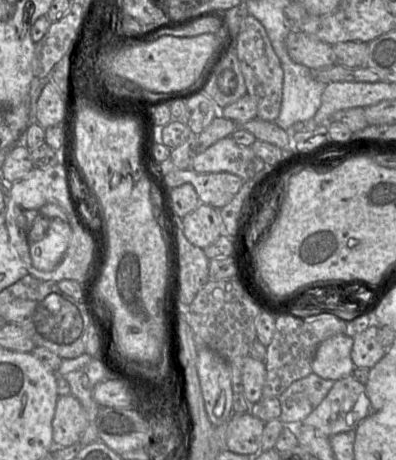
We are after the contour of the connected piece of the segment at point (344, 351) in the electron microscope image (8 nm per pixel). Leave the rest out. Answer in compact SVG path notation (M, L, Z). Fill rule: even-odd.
M346 334L331 336L320 343L312 361L312 372L324 379L337 381L352 375L355 365L351 359L354 340Z

